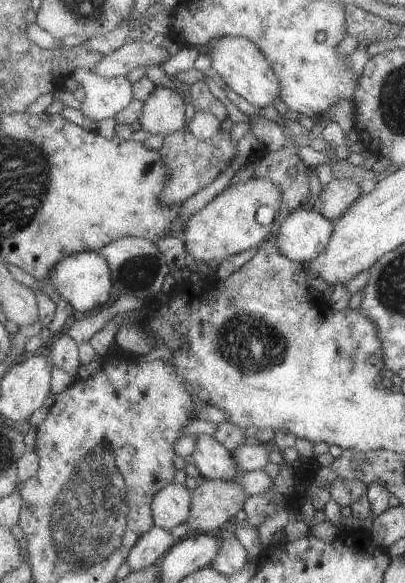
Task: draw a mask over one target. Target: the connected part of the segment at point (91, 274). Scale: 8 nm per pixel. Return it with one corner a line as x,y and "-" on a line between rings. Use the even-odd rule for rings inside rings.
94,251
70,255
61,260
48,276
52,285
58,290
61,298
69,302
79,314
89,314
94,308
106,304
112,292
112,276
110,276
110,263
104,255

